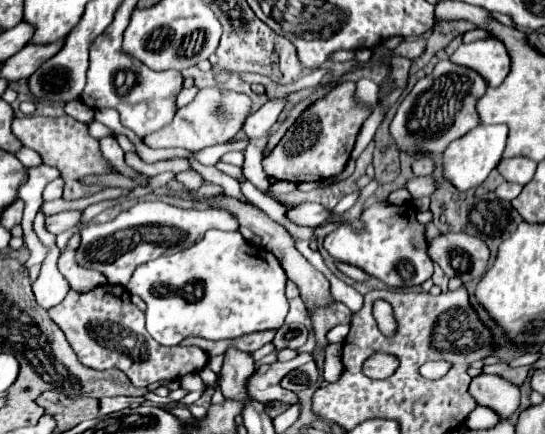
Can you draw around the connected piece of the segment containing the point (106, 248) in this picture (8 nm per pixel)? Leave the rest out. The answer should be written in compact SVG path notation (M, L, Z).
M142 201L130 207L128 211L120 213L110 223L90 223L86 225L80 235L82 243L76 251L76 261L82 267L96 269L106 275L108 283L112 285L128 285L132 271L160 255L172 255L184 247L192 247L196 241L204 237L208 229L222 229L222 231L238 231L238 221L224 209L180 209L168 205L164 201Z

